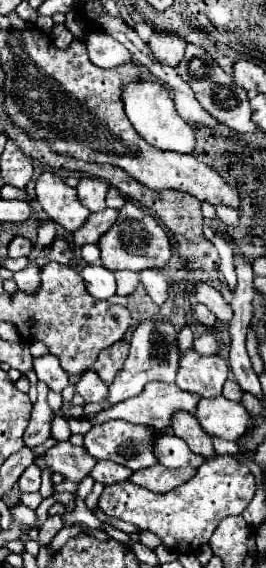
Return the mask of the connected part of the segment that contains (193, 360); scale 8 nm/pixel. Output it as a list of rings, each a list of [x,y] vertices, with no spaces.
[[[194,349],[180,355],[176,385],[200,397],[222,395],[222,385],[228,377],[228,365],[222,357],[204,357]]]

